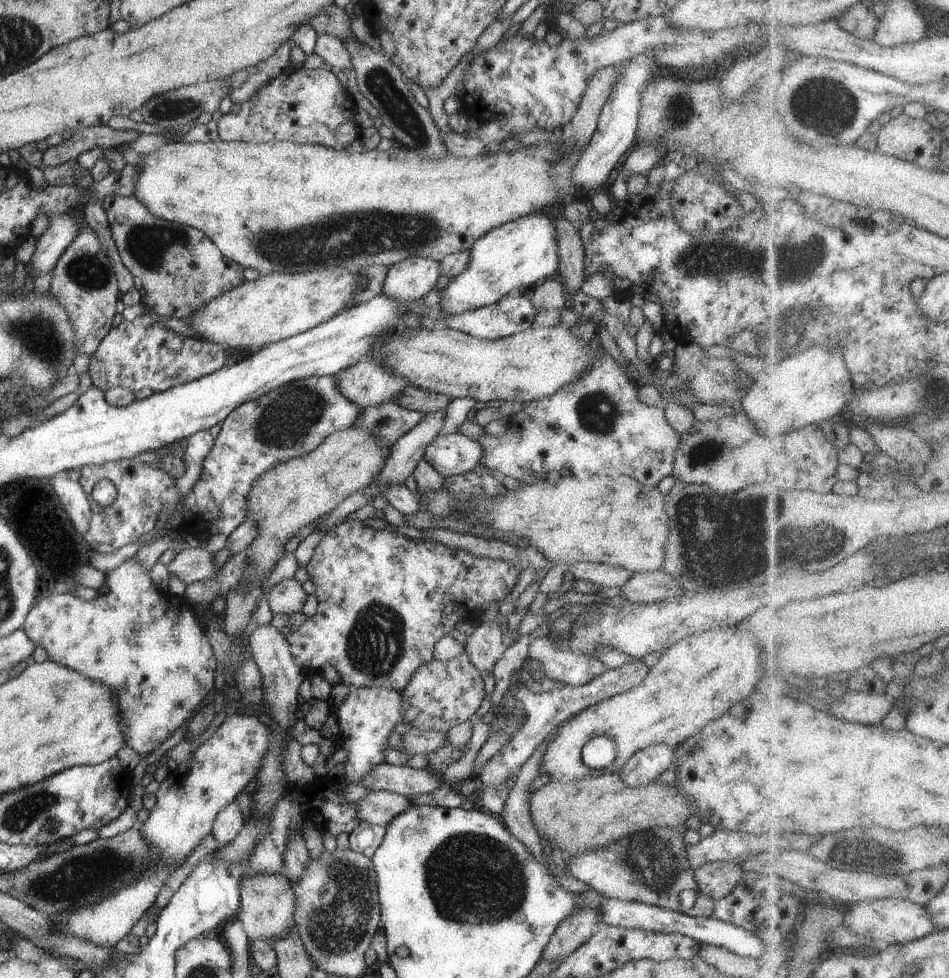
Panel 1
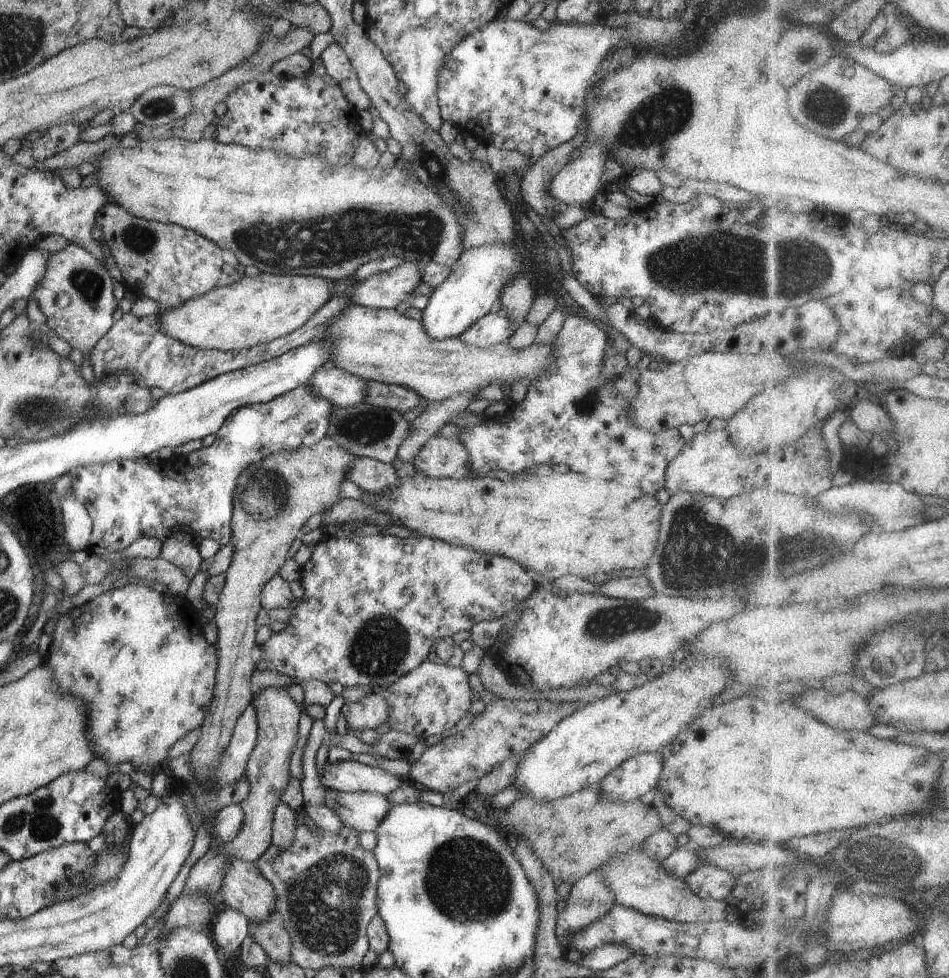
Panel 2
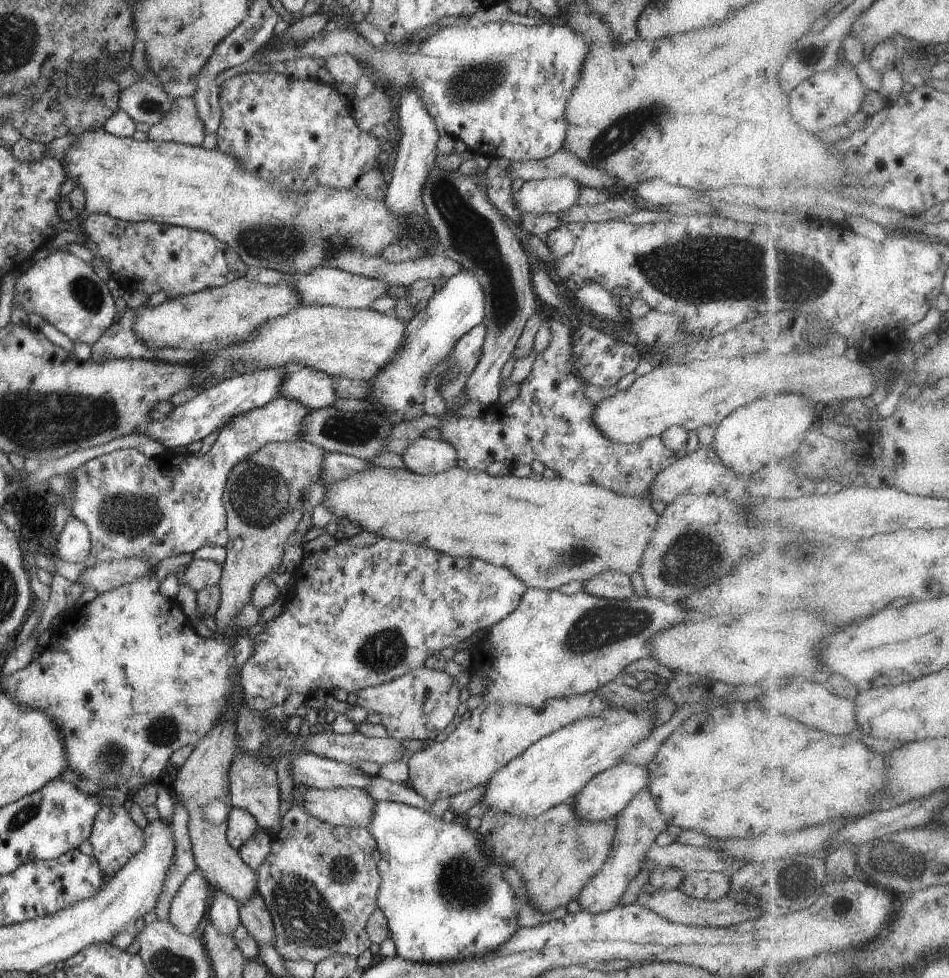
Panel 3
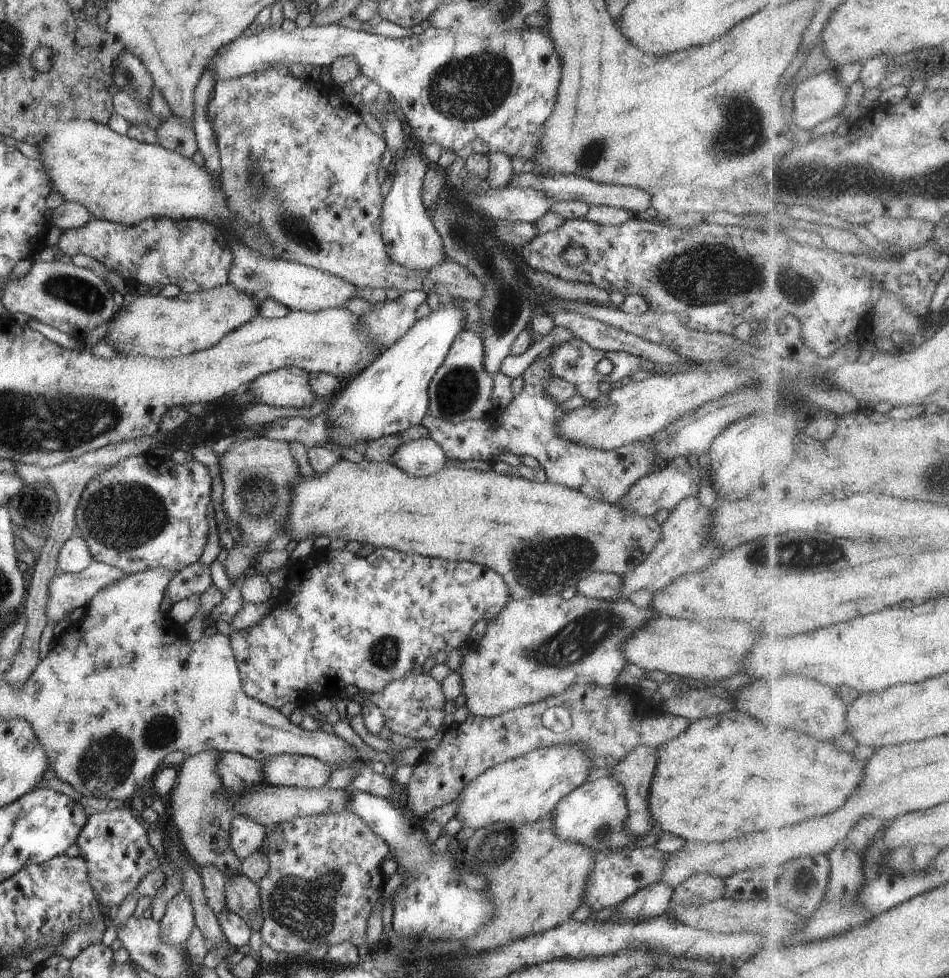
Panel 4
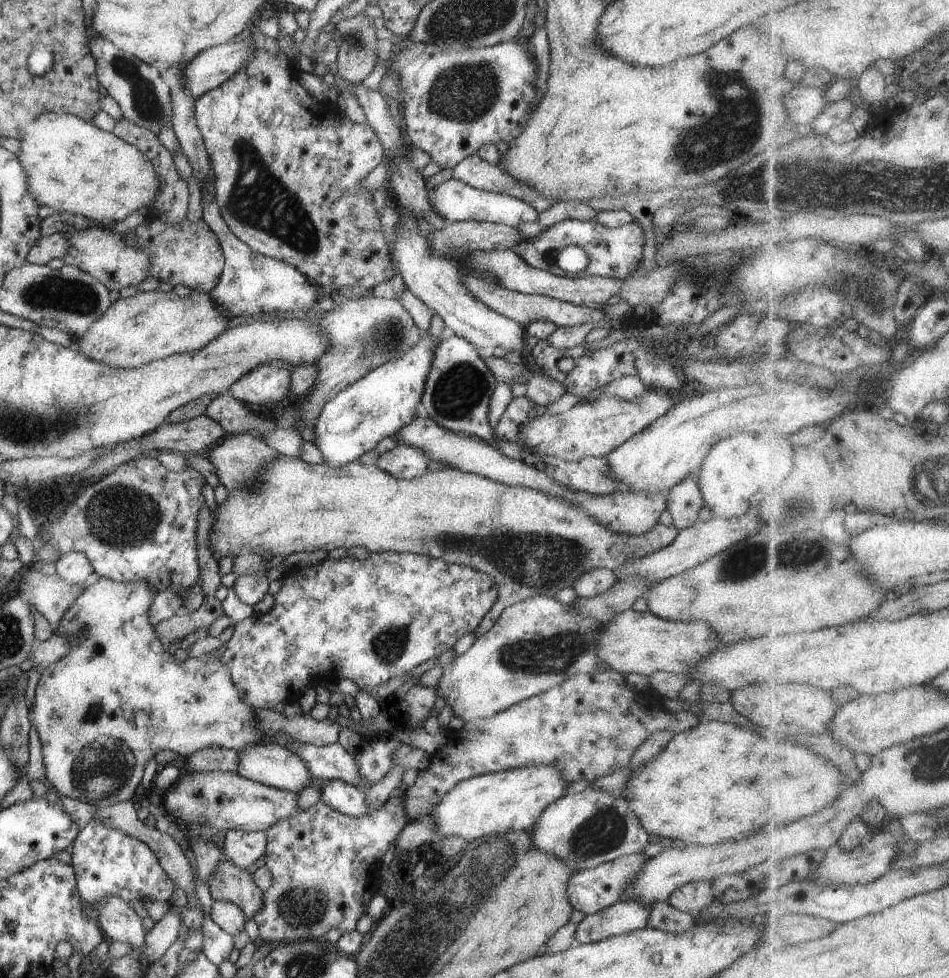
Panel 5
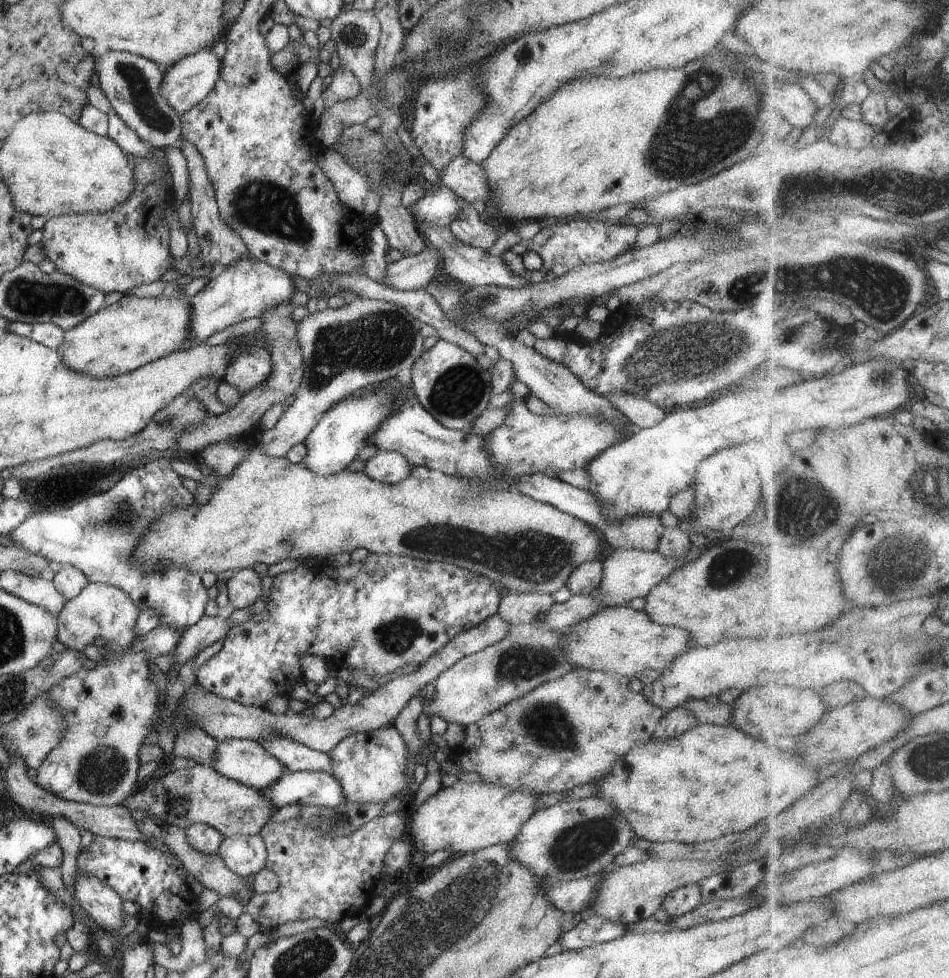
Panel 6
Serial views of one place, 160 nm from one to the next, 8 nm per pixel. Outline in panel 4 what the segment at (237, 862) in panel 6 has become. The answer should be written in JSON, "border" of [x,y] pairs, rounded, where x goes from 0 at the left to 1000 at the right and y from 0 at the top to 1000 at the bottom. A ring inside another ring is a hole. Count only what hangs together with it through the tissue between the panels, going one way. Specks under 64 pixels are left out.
{"border":[[[251,833],[244,837],[242,848],[242,867],[254,879],[274,870],[280,859],[280,846],[263,838],[263,835]]]}

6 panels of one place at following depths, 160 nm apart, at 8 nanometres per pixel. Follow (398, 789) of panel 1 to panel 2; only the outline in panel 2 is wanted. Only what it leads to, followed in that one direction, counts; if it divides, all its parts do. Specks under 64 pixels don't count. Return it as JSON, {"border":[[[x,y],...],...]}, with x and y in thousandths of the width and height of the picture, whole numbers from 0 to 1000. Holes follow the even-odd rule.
{"border":[[[373,777],[353,780],[345,778],[335,796],[344,808],[356,808],[357,811],[400,811],[405,814],[431,801],[406,787]]]}

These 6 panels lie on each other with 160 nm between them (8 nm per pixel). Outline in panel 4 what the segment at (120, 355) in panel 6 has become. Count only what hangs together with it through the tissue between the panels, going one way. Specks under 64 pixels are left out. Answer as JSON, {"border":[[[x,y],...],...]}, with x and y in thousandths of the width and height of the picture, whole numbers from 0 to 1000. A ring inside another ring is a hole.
{"border":[[[240,290],[209,299],[191,299],[185,305],[156,299],[123,317],[110,346],[124,362],[134,365],[191,365],[230,352],[241,339],[272,322],[273,316],[274,310]]]}

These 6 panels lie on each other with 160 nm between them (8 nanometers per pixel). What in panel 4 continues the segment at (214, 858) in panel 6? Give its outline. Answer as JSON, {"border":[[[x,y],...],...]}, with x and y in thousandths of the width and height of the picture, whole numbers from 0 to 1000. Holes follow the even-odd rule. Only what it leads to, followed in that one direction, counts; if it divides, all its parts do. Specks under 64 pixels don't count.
{"border":[[[254,892],[239,897],[237,908],[238,926],[255,938],[267,952],[275,950],[277,930],[273,906]]]}

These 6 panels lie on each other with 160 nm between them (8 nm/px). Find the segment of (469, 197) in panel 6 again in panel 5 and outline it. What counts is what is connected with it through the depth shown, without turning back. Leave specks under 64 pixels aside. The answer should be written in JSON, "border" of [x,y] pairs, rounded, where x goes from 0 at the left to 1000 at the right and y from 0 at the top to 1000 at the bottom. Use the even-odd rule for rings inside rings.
{"border":[[[502,156],[479,168],[476,180],[481,184],[510,196],[544,201],[546,204],[561,210],[561,213],[564,213],[568,219],[586,207],[575,203],[555,188],[544,185],[527,170],[508,164]]]}

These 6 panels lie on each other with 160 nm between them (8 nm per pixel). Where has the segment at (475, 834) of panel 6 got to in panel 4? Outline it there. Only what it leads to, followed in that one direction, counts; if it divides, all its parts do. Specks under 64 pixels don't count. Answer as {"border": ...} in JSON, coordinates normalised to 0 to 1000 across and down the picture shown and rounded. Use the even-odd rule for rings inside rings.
{"border":[[[587,762],[565,766],[511,787],[493,801],[478,819],[487,847],[510,847],[521,842],[564,842],[581,834],[589,818],[617,800],[623,788],[619,766]]]}

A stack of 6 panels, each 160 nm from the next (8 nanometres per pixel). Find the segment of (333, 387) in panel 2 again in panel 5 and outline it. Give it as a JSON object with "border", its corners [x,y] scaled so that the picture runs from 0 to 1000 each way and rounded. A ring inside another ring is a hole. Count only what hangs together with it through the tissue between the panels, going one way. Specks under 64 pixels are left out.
{"border":[[[286,368],[260,383],[254,384],[241,397],[247,409],[256,413],[292,413],[305,403],[307,394],[307,376],[296,368]]]}

